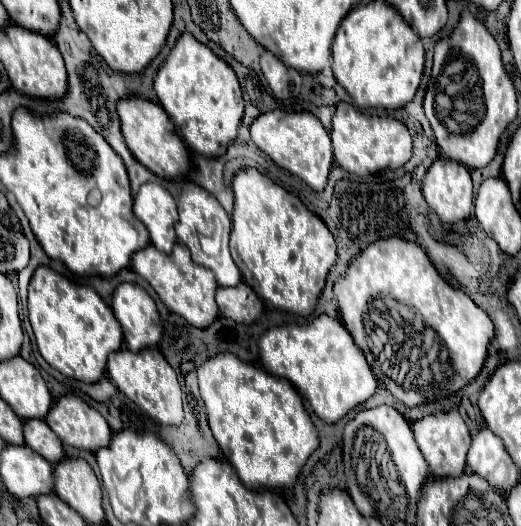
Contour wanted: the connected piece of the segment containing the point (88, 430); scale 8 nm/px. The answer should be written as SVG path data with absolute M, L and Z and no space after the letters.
M66 394L56 400L46 416L46 422L68 446L88 452L110 446L112 430L102 414L74 394Z

